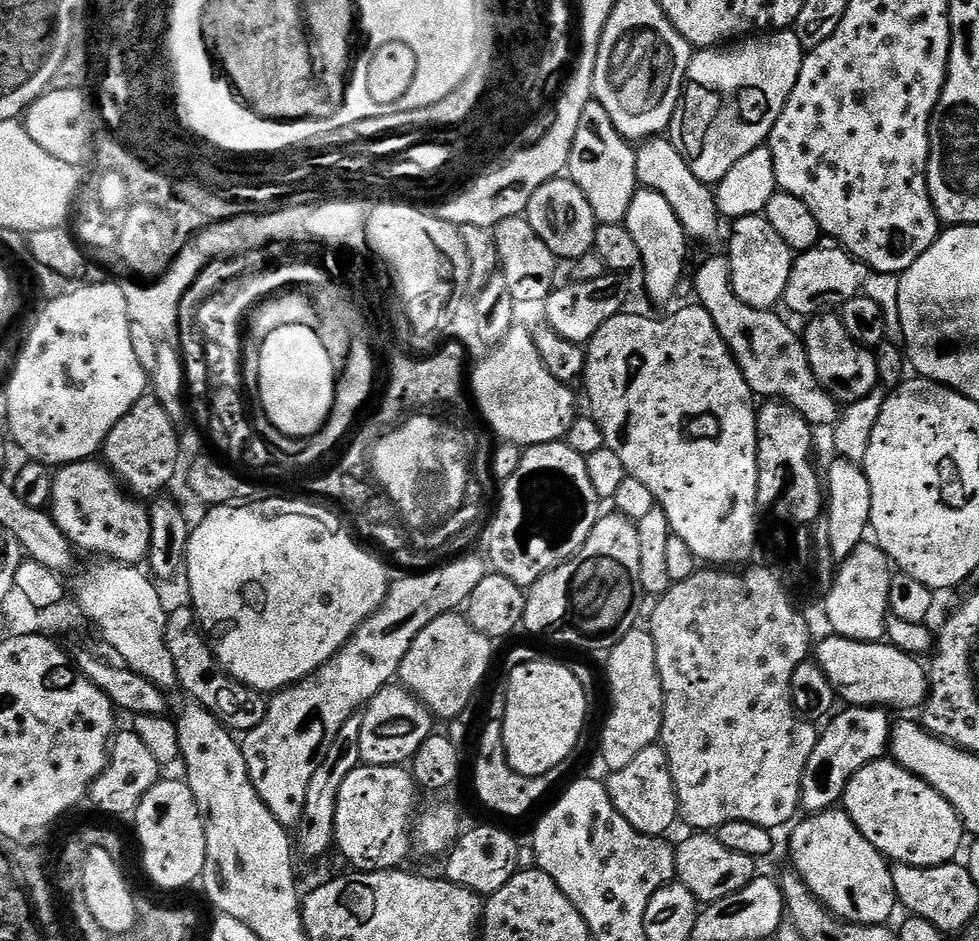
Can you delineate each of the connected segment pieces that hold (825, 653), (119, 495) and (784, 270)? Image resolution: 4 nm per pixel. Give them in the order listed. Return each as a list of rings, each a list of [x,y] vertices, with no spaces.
[[[828,634],[824,641],[817,643],[814,648],[814,659],[826,678],[832,683],[832,689],[845,705],[861,708],[877,707],[885,710],[892,708],[919,709],[928,698],[928,672],[919,659],[911,656],[903,647],[887,642],[873,642],[870,640],[851,640],[845,636]]]
[[[99,459],[79,460],[73,464],[61,464],[55,469],[52,478],[52,499],[50,515],[52,521],[66,534],[66,538],[81,553],[93,552],[93,557],[111,560],[117,564],[132,564],[132,556],[141,555],[142,545],[146,540],[146,532],[150,526],[149,505],[129,494],[120,483],[115,472],[107,463]]]
[[[762,214],[759,216],[741,216],[735,221],[732,237],[728,240],[728,265],[732,271],[734,294],[746,306],[754,306],[765,310],[775,309],[784,299],[786,282],[790,282],[794,253],[782,238],[778,238],[778,230],[770,226],[770,222]]]

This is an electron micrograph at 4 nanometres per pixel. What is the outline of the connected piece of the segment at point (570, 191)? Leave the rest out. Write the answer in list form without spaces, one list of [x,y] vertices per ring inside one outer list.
[[[557,178],[546,182],[546,186],[538,186],[528,203],[526,219],[561,261],[575,262],[593,251],[598,221],[586,194],[570,178]]]

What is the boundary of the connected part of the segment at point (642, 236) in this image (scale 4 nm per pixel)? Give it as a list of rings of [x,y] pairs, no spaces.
[[[637,187],[623,224],[630,230],[634,242],[638,242],[644,273],[643,287],[648,288],[649,298],[656,304],[670,303],[672,295],[679,290],[680,283],[684,280],[684,267],[688,264],[688,244],[690,245],[690,238],[684,233],[678,214],[662,194],[649,188]]]

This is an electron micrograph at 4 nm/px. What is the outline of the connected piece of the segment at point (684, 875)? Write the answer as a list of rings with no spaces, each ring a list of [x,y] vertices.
[[[688,834],[676,849],[676,880],[694,894],[701,905],[707,906],[742,890],[758,875],[757,861],[746,854],[737,854],[727,846],[722,846],[714,834]]]

